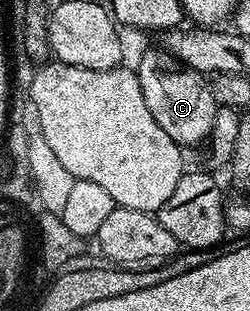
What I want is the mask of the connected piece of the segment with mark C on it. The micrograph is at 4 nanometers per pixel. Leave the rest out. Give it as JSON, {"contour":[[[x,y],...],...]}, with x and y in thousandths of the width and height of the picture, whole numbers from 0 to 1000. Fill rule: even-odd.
{"contour":[[[656,154],[588,164],[540,203],[540,222],[556,283],[572,283],[572,322],[588,322],[588,350],[620,373],[620,399],[636,399],[636,412],[728,476],[784,457],[816,460],[852,421],[872,347],[840,267]]]}

